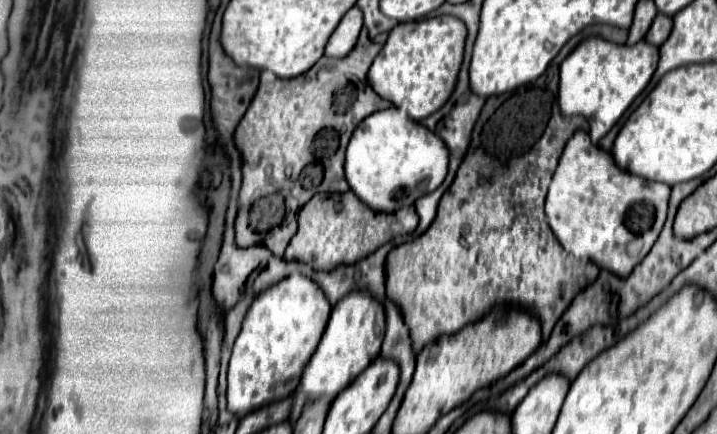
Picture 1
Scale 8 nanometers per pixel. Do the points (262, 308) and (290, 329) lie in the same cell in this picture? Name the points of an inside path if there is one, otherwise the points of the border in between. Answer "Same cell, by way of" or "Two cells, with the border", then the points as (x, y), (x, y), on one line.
Same cell, by way of (275, 311)

